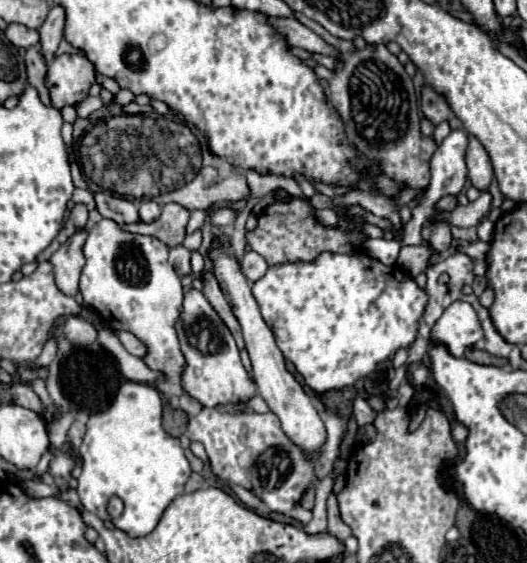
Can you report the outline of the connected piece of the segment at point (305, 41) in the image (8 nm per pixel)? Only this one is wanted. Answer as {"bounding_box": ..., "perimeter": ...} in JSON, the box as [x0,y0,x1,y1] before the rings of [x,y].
{"bounding_box":[269,18,341,56],"perimeter":[[[269,18],[269,22],[273,24],[275,32],[281,32],[287,38],[287,42],[291,46],[299,46],[299,48],[305,48],[315,54],[341,56],[341,52],[335,46],[327,44],[319,34],[315,34],[311,28],[307,28],[305,24],[301,24],[295,18]]]}

